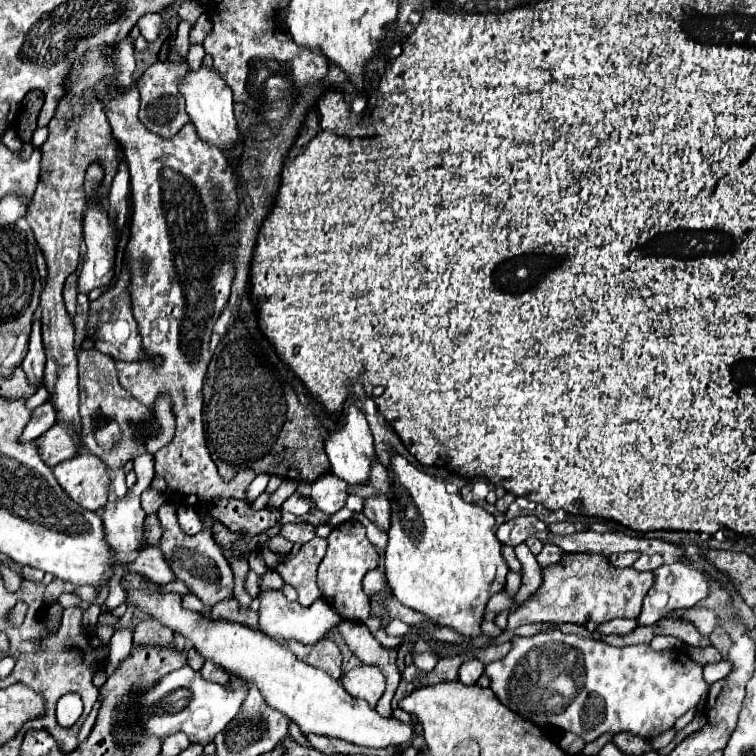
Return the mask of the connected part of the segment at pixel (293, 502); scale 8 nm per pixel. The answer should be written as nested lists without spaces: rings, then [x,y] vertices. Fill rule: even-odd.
[[[294,493],[282,503],[282,511],[290,511],[290,513],[302,517],[310,511],[310,497],[302,497],[302,495]]]

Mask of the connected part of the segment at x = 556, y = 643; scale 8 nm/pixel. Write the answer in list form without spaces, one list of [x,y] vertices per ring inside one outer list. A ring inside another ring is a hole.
[[[550,631],[534,637],[512,637],[512,649],[504,659],[490,663],[486,675],[496,697],[526,721],[536,725],[554,725],[580,735],[584,741],[594,741],[602,733],[628,731],[644,739],[654,739],[670,729],[680,715],[696,707],[708,693],[708,683],[702,677],[702,665],[694,663],[684,651],[652,651],[650,645],[612,647],[602,641],[592,641],[572,633]]]

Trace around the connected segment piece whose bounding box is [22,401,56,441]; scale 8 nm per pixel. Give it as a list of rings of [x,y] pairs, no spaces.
[[[50,401],[42,403],[40,407],[34,409],[30,423],[26,425],[24,433],[22,433],[22,441],[32,441],[38,439],[42,433],[46,433],[52,425],[56,423],[56,409]]]

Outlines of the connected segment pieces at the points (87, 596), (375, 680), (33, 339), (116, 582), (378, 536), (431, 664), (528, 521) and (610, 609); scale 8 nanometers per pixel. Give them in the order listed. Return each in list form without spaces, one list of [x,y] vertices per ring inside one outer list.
[[[82,586],[73,591],[76,595],[78,595],[82,601],[85,601],[89,604],[92,604],[99,594],[100,590],[92,587],[92,586]]]
[[[358,665],[344,673],[340,681],[350,695],[366,699],[372,707],[376,707],[384,693],[384,673],[376,665]]]
[[[34,317],[32,321],[32,333],[30,333],[30,345],[28,345],[28,353],[22,361],[22,369],[28,375],[28,379],[32,383],[36,383],[36,379],[40,379],[44,375],[44,347],[42,347],[42,335],[40,335],[40,321]]]
[[[118,564],[114,571],[114,575],[109,586],[110,587],[109,596],[105,601],[105,606],[110,611],[115,609],[120,604],[124,603],[126,599],[126,592],[122,589],[120,585],[120,576],[122,572],[123,572],[122,565]]]
[[[356,513],[354,515],[358,521],[362,521],[364,523],[364,527],[366,527],[366,531],[368,531],[368,539],[378,547],[378,551],[380,553],[384,553],[384,549],[386,549],[386,545],[388,543],[388,535],[384,529],[380,529],[372,519],[368,519],[364,513]]]
[[[424,652],[413,655],[413,663],[422,671],[432,671],[438,663],[438,655],[433,652]]]
[[[524,515],[524,517],[516,517],[516,519],[510,519],[510,521],[504,521],[498,531],[496,531],[496,537],[500,539],[500,543],[506,543],[506,545],[520,545],[530,533],[534,533],[538,539],[542,541],[548,541],[548,539],[556,539],[556,535],[552,535],[548,531],[548,525],[544,521],[540,521],[536,515]]]
[[[562,553],[558,563],[542,567],[542,585],[526,603],[508,615],[508,629],[518,629],[526,623],[604,623],[616,617],[636,619],[642,609],[642,599],[652,587],[650,571],[634,571],[634,567],[614,567],[606,555],[570,555]]]

